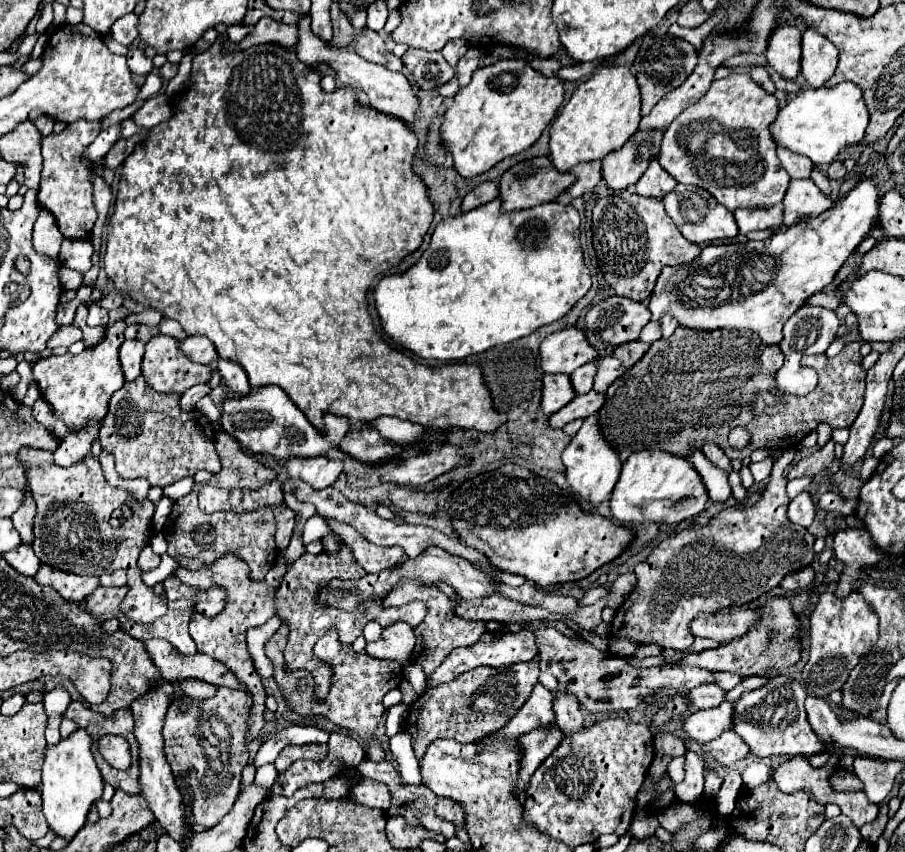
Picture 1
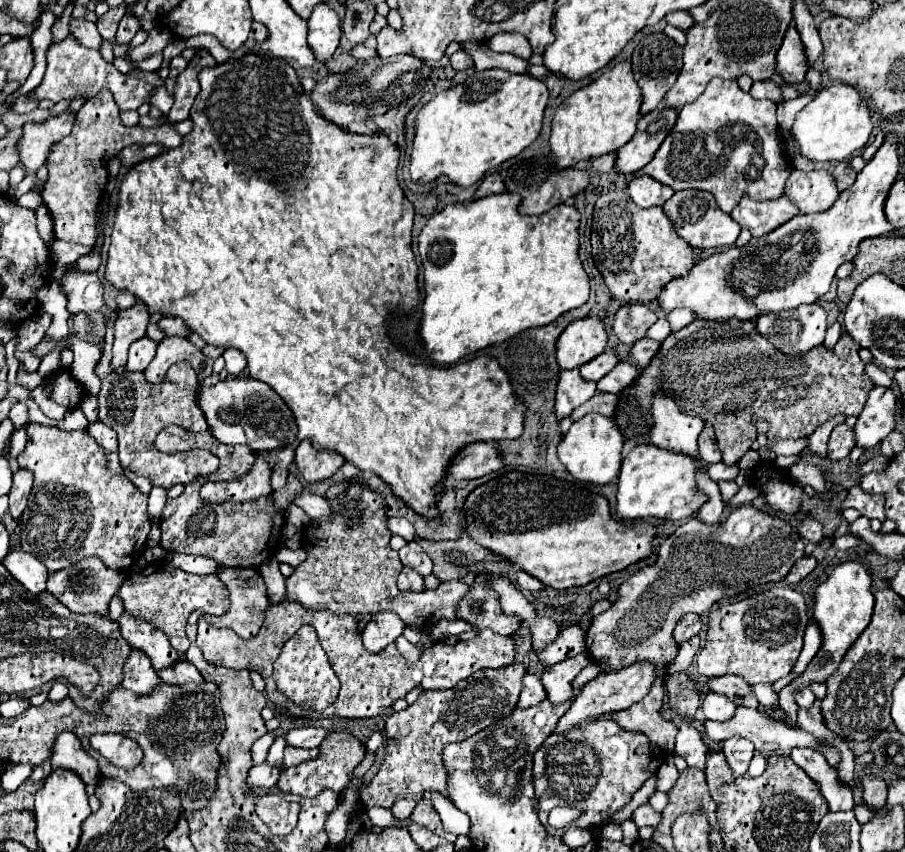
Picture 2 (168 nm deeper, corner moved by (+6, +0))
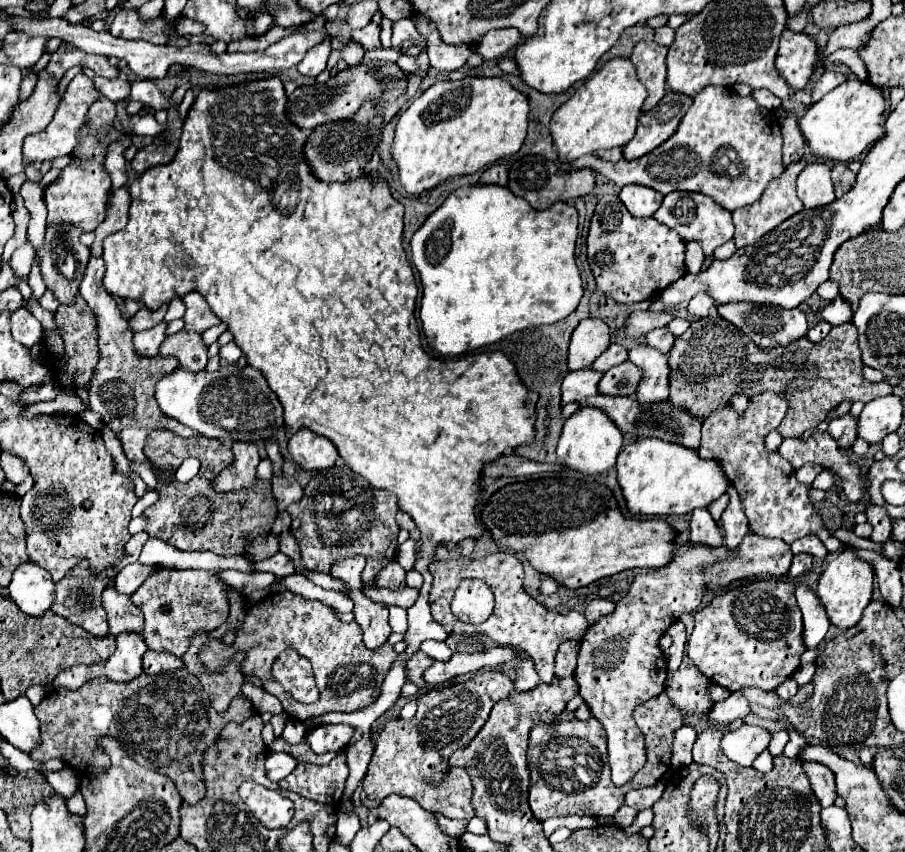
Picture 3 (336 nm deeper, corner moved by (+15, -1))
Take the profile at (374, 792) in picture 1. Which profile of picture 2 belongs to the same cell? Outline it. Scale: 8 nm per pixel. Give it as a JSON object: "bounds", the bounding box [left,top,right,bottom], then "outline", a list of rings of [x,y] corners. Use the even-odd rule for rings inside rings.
{"bounds":[361,663,525,809],"outline":[[[513,663],[513,665],[501,667],[501,669],[481,669],[481,671],[473,673],[469,679],[461,681],[455,689],[423,691],[419,695],[419,699],[409,709],[393,713],[385,725],[385,759],[383,759],[383,765],[381,765],[379,773],[371,779],[371,783],[361,789],[361,803],[365,807],[379,805],[379,807],[391,809],[391,805],[397,797],[421,795],[425,791],[437,791],[443,797],[449,797],[449,793],[447,793],[449,775],[447,775],[447,769],[441,761],[441,747],[445,747],[447,743],[465,741],[471,735],[479,733],[481,729],[489,727],[493,721],[507,717],[519,701],[523,675],[525,675],[525,667],[521,663]]]}

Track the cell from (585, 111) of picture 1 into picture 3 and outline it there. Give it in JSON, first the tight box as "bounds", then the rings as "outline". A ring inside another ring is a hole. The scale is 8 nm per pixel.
{"bounds":[550,58,648,164],"outline":[[[614,58],[598,72],[582,82],[582,86],[564,102],[550,120],[550,134],[560,162],[568,164],[584,154],[600,148],[624,146],[634,138],[640,108],[648,92],[636,78],[636,70],[628,58]]]}

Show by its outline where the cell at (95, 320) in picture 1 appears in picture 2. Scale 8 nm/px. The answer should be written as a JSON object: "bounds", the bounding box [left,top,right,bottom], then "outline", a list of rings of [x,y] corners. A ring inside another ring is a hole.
{"bounds":[61,271,105,313],"outline":[[[67,271],[61,281],[61,291],[67,297],[67,311],[75,313],[95,313],[105,307],[103,285],[97,273],[77,273]]]}

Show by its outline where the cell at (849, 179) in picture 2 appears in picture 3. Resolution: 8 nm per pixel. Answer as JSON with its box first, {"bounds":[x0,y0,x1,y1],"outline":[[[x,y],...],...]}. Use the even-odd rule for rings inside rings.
{"bounds":[832,164,856,198],"outline":[[[834,164],[832,168],[832,182],[834,182],[834,192],[836,198],[842,198],[856,182],[856,174],[850,172],[846,164]]]}

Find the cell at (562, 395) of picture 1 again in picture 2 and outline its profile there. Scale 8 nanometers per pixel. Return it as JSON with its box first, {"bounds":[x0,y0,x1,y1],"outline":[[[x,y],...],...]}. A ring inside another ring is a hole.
{"bounds":[555,369,595,419],"outline":[[[571,369],[571,371],[563,371],[559,375],[559,385],[557,385],[557,397],[555,397],[555,411],[557,417],[563,419],[567,415],[571,415],[571,411],[575,407],[579,407],[581,403],[585,403],[587,399],[591,399],[595,395],[595,383],[593,381],[585,381],[579,373],[579,369]]]}

